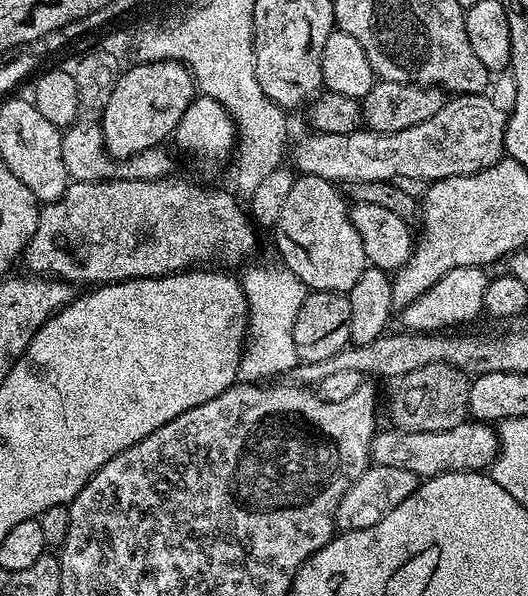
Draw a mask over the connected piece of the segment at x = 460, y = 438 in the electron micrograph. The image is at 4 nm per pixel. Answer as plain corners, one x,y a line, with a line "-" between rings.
468,422
440,432
401,432
394,426
376,431
371,443
371,464
397,466
420,478
440,476
443,472
483,472
499,455
499,434
490,423

